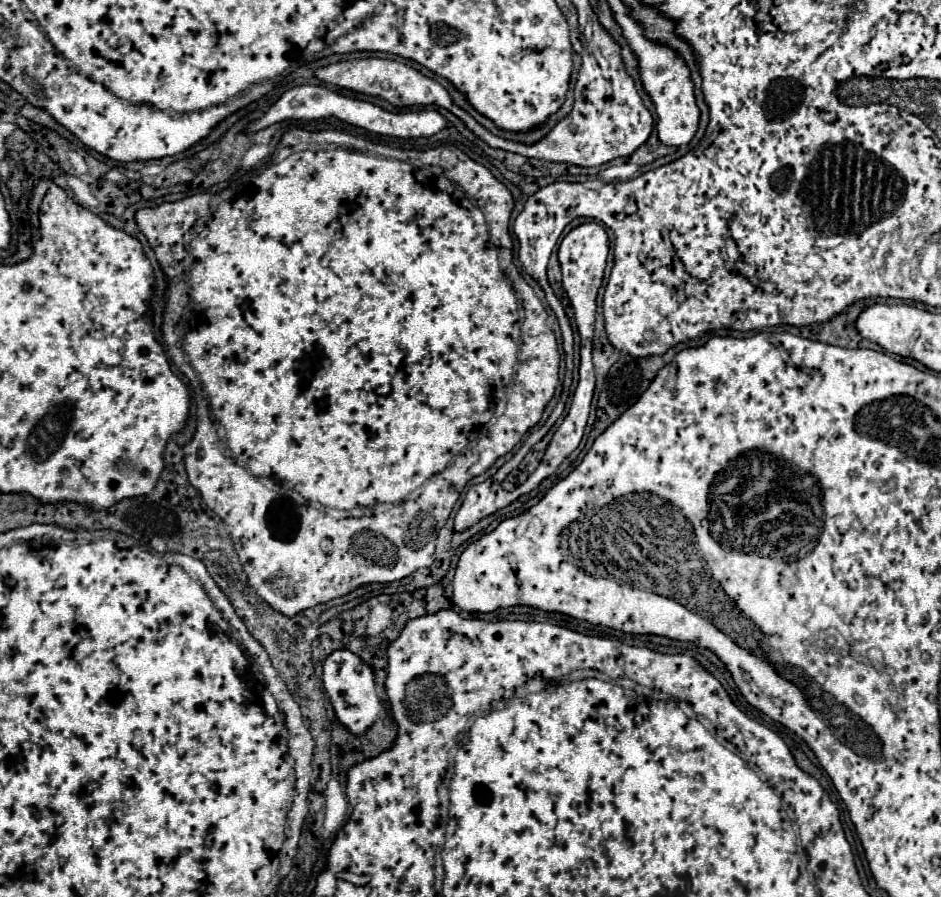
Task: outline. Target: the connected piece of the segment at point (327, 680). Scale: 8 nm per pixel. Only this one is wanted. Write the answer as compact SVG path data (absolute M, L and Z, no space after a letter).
M337 649L333 651L323 662L323 690L327 691L329 701L335 709L337 719L347 725L353 733L363 733L367 727L371 727L379 715L381 703L375 693L373 683L373 669L353 651L349 649Z

